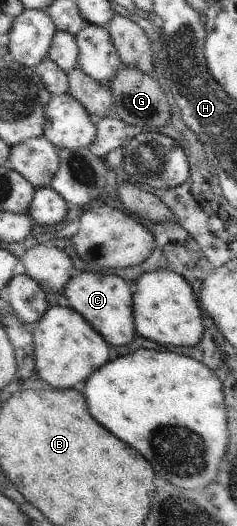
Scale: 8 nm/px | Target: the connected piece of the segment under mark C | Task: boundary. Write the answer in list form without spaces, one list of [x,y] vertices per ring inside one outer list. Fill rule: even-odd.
[[[106,271],[80,272],[66,283],[62,294],[68,299],[69,307],[80,313],[110,345],[122,347],[134,341],[137,331],[134,323],[133,293],[131,283],[124,277]]]

